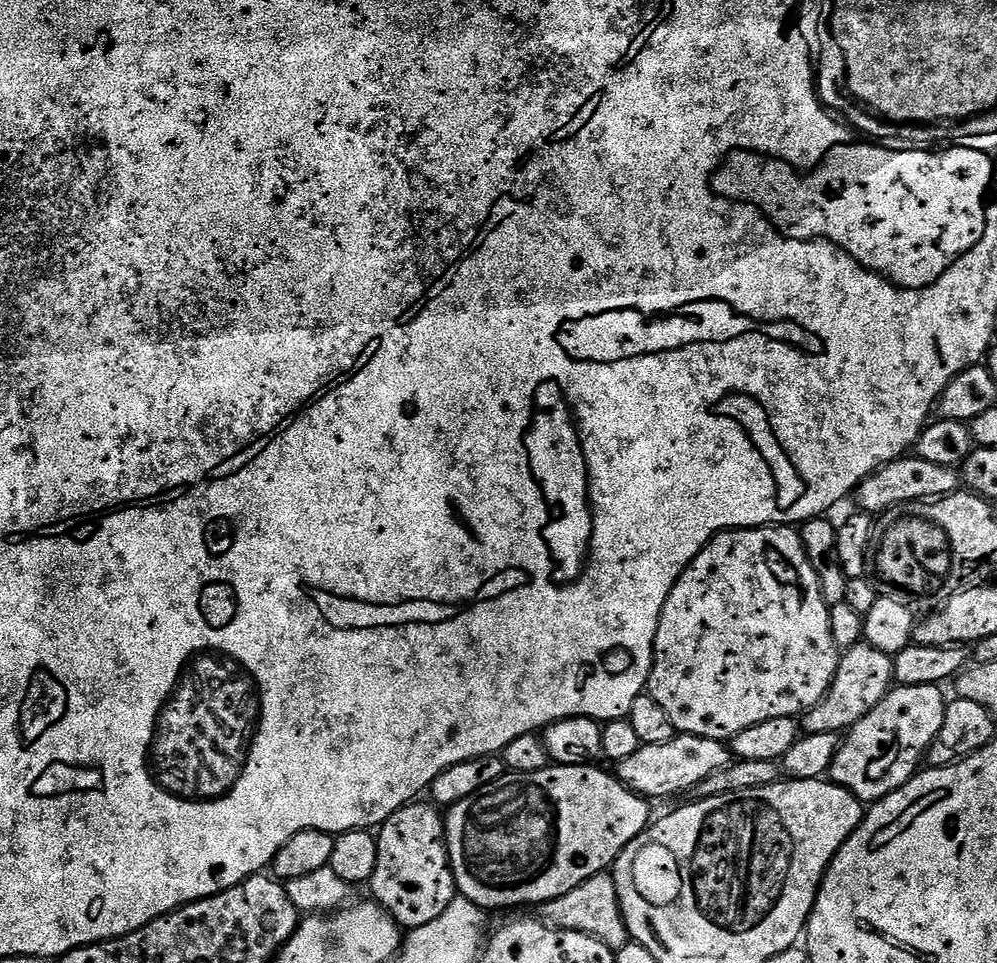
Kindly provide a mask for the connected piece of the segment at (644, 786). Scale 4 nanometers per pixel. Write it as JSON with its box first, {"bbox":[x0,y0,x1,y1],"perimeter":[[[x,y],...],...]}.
{"bbox":[618,734,730,798],"perimeter":[[[676,734],[672,740],[662,742],[661,744],[643,744],[634,754],[630,754],[630,758],[619,761],[618,778],[623,782],[631,792],[637,796],[645,798],[653,798],[652,796],[676,796],[679,792],[688,793],[694,790],[698,782],[702,782],[706,778],[710,778],[710,774],[714,774],[718,770],[722,770],[730,762],[730,748],[723,740],[715,740],[714,738],[702,738],[701,736],[686,736]]]}

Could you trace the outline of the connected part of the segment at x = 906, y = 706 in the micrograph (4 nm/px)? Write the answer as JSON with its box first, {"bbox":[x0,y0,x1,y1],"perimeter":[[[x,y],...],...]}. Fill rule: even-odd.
{"bbox":[830,684,946,802],"perimeter":[[[938,684],[926,686],[893,687],[853,728],[848,729],[841,739],[840,748],[830,769],[830,779],[834,784],[840,784],[850,790],[861,802],[875,802],[884,796],[889,796],[898,790],[906,781],[911,780],[918,771],[916,763],[925,759],[928,748],[934,742],[938,730],[942,730],[944,709],[946,707],[945,689]]]}

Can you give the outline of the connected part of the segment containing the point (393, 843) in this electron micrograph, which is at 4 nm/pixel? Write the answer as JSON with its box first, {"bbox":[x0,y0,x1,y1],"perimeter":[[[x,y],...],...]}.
{"bbox":[370,803,458,930],"perimeter":[[[420,803],[407,804],[379,825],[378,862],[370,881],[371,899],[404,930],[434,922],[458,895],[452,866],[448,863],[445,817],[441,813],[439,816],[431,803]]]}

